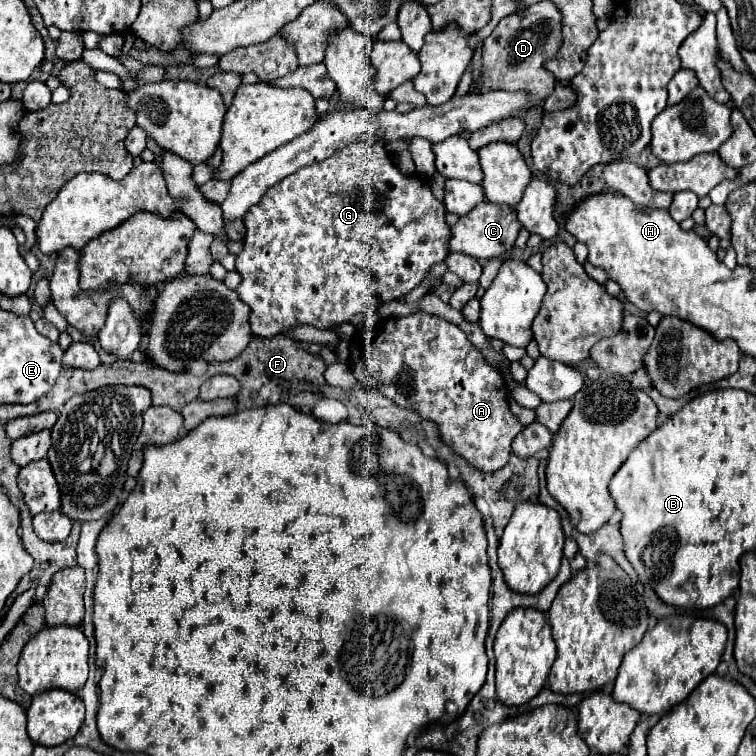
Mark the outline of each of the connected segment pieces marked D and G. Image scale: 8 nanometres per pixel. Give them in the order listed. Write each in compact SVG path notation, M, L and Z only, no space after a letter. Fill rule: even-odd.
M539 1L527 7L523 13L511 13L503 17L493 33L483 41L481 75L473 93L487 91L523 91L533 97L527 107L541 105L551 93L557 79L543 69L543 63L557 55L561 45L561 13L551 1Z
M373 139L359 141L349 147L337 149L325 161L303 167L303 169L291 173L289 177L285 177L283 181L279 181L277 185L269 187L265 191L265 197L261 197L261 201L257 205L253 205L253 209L249 213L245 213L243 223L245 223L245 241L243 241L243 251L237 255L237 267L235 267L239 271L239 275L243 277L243 281L237 289L237 293L239 293L241 301L245 301L251 307L251 331L257 337L275 337L275 335L287 333L299 325L331 329L335 325L349 321L353 315L377 313L379 305L383 305L387 301L401 299L411 289L421 285L423 279L427 277L429 269L435 263L443 261L443 257L447 255L447 247L449 247L449 239L451 239L449 225L445 223L445 207L443 207L443 203L439 203L433 197L429 179L419 177L419 175L403 175L397 169L393 157L385 151L385 143L373 141Z

